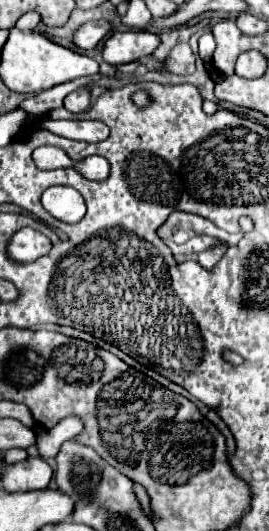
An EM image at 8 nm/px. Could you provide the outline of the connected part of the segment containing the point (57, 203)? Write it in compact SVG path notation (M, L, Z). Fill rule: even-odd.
M51 186L43 192L41 204L47 212L63 222L79 222L85 216L85 202L83 196L67 186Z

